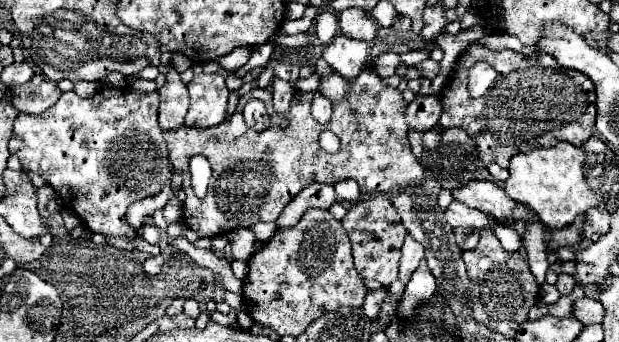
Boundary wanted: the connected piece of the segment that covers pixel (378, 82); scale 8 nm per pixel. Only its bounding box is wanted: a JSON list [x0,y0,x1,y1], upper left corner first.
[163,63,425,235]

